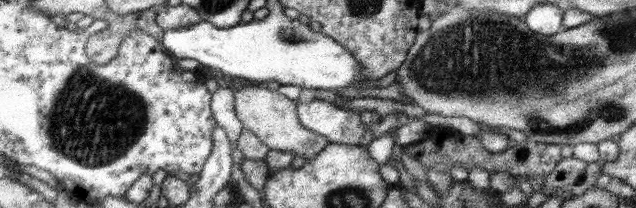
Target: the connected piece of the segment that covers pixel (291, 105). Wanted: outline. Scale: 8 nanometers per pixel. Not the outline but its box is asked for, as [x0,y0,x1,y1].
[235,84,330,161]

